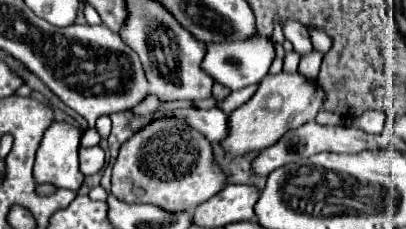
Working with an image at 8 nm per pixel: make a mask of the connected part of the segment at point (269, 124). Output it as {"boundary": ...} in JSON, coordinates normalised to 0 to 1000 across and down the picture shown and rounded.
{"boundary":[[[690,314],[680,332],[655,332],[640,358],[631,410],[586,480],[562,498],[562,585],[542,620],[542,638],[562,681],[576,690],[650,655],[655,638],[670,638],[670,620],[680,620],[704,568],[773,524],[778,498],[793,480],[793,445],[798,402],[778,393],[773,358],[739,341],[739,323],[729,314],[724,323]]]}

